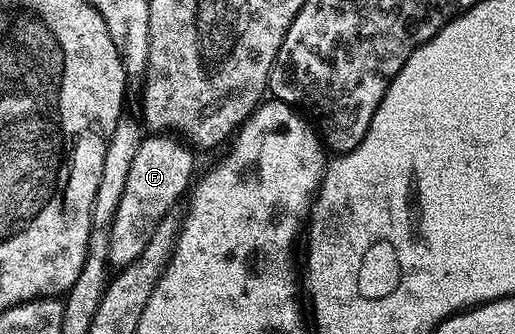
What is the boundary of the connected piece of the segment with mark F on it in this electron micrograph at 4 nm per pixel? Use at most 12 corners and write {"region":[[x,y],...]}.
{"region":[[141,141],[108,230],[124,268],[193,179],[191,149]]}

